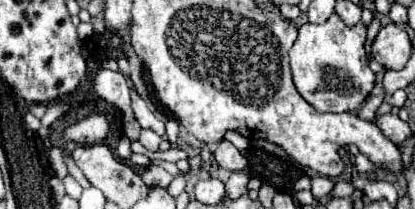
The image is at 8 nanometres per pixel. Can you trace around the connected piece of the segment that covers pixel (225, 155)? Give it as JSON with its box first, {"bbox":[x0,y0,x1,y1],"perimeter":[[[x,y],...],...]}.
{"bbox":[215,141,247,171],"perimeter":[[[221,141],[219,147],[215,149],[215,161],[223,167],[223,169],[229,169],[229,171],[241,171],[247,167],[247,159],[239,153],[239,149],[229,143],[229,141]]]}

